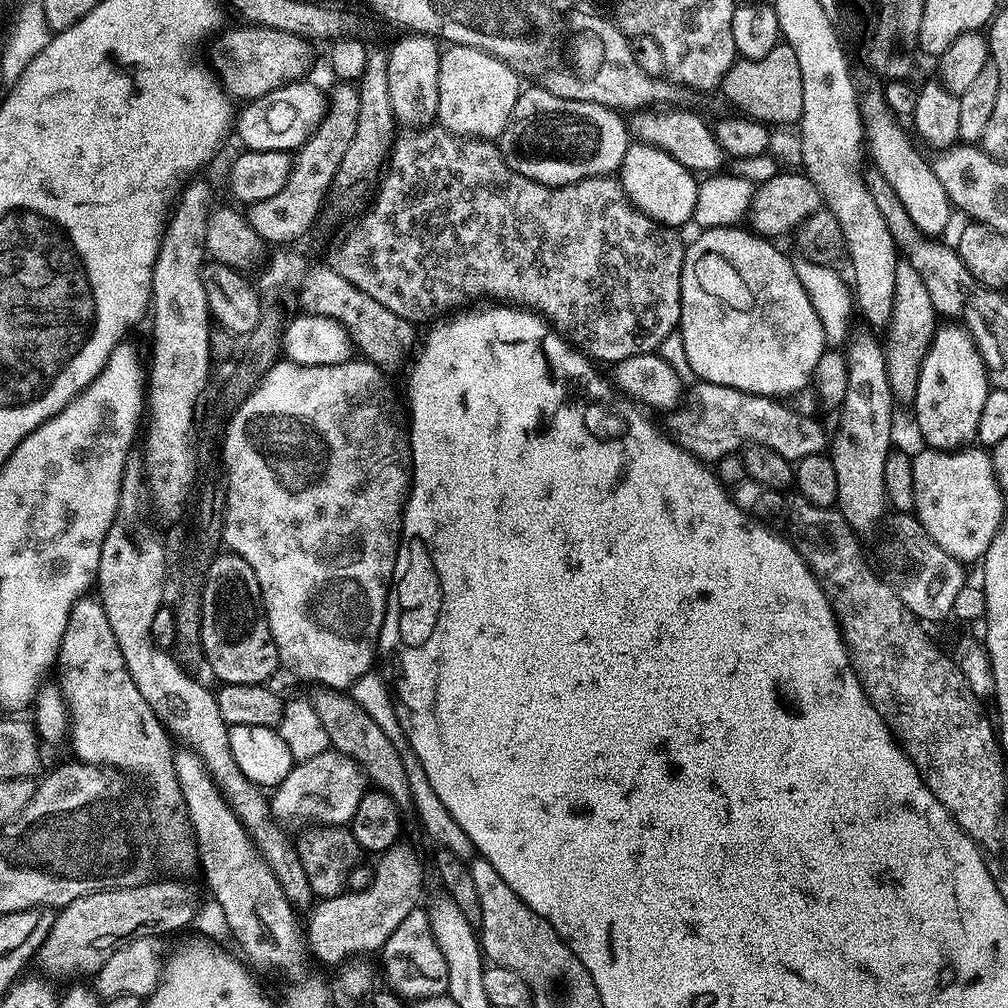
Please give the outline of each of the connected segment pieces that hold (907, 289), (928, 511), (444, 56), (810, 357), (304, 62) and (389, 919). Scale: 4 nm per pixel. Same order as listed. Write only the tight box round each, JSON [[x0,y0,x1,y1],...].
[[882,262,938,405],[912,446,1006,562],[436,44,522,141],[678,226,826,396],[224,26,312,101],[310,843,424,966]]

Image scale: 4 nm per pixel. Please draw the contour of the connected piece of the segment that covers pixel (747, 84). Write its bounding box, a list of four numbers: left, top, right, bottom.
[722,43,804,126]

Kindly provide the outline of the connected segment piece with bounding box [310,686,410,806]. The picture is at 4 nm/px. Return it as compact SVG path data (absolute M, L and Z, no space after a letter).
M325 686L317 687L315 690L317 692L311 693L310 699L314 710L318 710L318 718L322 718L322 726L326 726L329 745L356 757L364 770L365 777L371 783L373 780L376 783L373 785L379 791L394 798L396 804L407 805L410 800L410 791L407 765L405 760L400 758L401 749L392 744L390 738L386 738L378 722L374 722L374 718L370 718L370 714L366 714L366 710L362 710L362 706L358 706L358 702L354 702L347 691Z

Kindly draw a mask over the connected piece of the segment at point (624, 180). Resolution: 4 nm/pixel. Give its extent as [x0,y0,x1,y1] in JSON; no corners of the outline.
[618,143,697,226]

